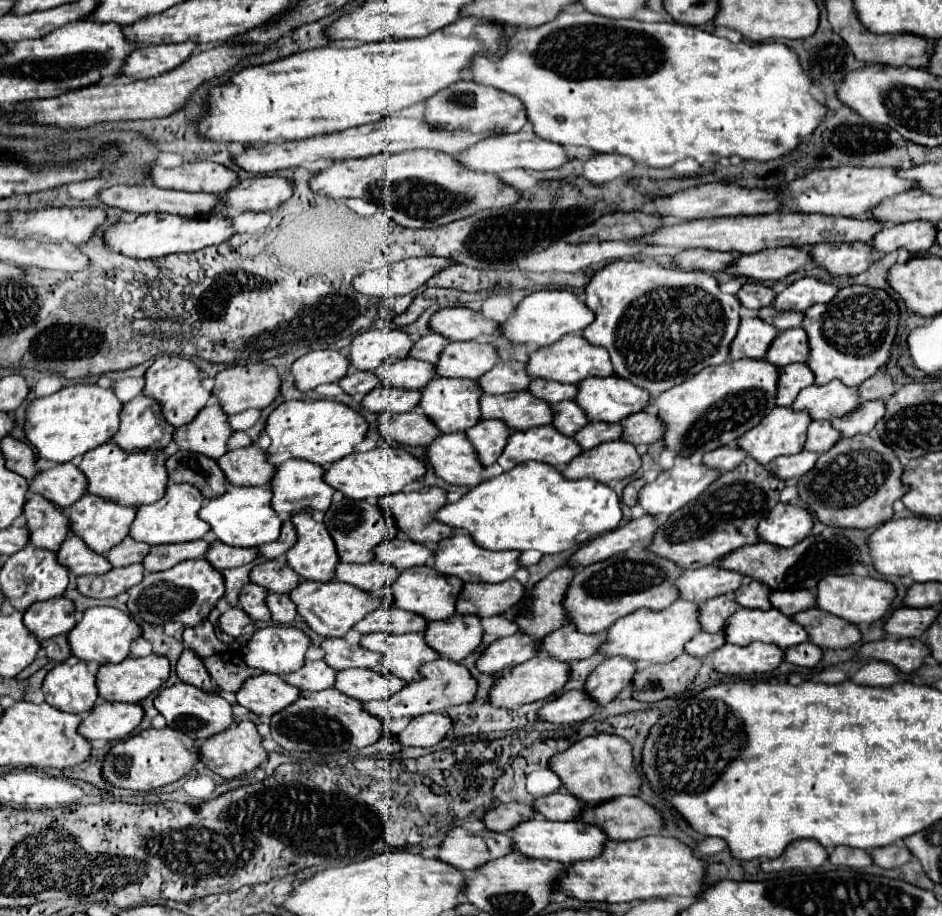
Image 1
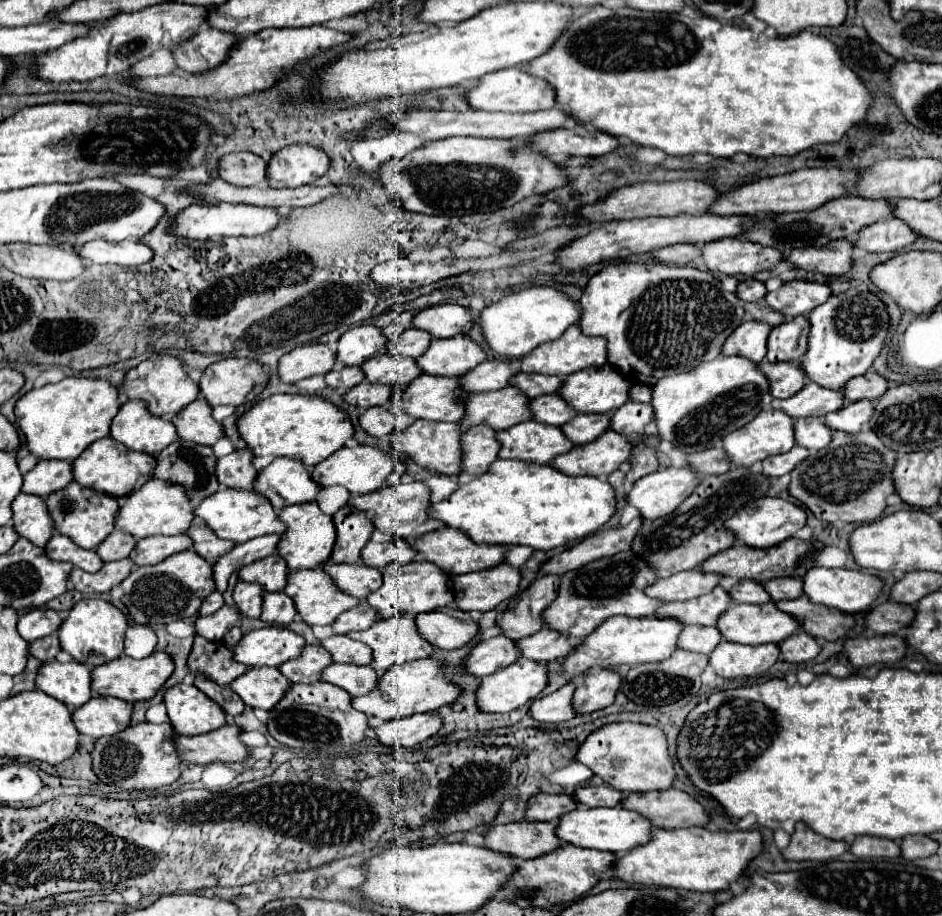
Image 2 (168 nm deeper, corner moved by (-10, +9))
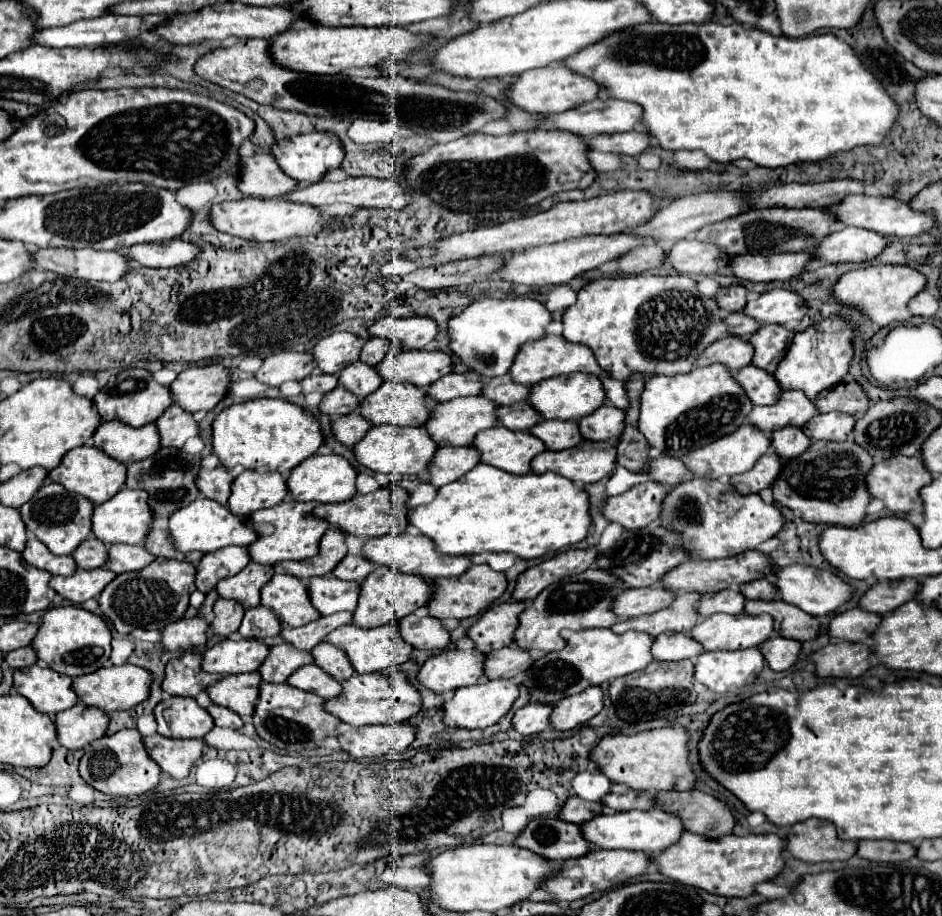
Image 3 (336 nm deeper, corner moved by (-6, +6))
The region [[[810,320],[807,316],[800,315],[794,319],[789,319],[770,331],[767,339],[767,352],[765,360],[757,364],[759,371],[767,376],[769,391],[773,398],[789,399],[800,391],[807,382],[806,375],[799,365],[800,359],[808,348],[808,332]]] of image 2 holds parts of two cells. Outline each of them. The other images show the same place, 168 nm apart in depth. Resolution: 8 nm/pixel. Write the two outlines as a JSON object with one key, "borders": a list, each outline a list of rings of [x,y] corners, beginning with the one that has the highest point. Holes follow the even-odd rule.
{"borders":[[[[800,315],[789,319],[770,331],[765,361],[770,363],[799,363],[808,348],[810,320]]],[[[762,360],[757,364],[759,371],[767,376],[769,391],[773,398],[789,399],[800,391],[807,382],[799,363],[770,363]]]]}

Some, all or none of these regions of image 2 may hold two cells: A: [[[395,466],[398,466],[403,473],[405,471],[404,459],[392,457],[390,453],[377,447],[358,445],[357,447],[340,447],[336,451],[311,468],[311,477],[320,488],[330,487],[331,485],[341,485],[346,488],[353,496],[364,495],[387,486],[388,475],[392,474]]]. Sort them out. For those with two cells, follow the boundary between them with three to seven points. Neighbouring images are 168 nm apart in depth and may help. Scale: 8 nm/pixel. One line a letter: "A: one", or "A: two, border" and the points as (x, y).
A: one

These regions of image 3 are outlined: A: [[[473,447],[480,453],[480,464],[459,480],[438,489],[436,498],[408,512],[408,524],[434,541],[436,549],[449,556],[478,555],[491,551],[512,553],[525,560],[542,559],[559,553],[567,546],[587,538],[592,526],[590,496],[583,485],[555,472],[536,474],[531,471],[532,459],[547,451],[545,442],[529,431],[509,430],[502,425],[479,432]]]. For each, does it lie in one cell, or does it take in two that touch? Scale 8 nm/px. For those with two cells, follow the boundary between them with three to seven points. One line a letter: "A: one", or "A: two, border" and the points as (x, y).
A: two, border (481, 461), (510, 473), (523, 474), (531, 471)

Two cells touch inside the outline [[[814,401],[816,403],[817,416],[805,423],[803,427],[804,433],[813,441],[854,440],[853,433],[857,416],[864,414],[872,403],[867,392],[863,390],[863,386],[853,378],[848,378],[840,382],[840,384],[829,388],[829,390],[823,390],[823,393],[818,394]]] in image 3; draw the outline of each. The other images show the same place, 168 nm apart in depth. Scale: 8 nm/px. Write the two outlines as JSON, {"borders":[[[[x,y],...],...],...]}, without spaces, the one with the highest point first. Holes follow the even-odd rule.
{"borders":[[[[848,378],[829,390],[823,390],[814,401],[817,413],[838,411],[855,416],[864,414],[872,403],[863,386],[853,378]]],[[[845,412],[817,413],[817,416],[805,423],[803,430],[813,441],[854,440],[853,433],[856,419],[857,416],[845,414]]]]}

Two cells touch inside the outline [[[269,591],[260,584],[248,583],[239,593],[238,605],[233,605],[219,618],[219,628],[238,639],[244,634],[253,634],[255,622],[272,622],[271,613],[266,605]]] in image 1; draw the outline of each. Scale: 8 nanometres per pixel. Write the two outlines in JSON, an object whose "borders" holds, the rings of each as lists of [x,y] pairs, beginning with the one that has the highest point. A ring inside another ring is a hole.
{"borders":[[[[248,583],[239,593],[238,606],[255,622],[272,622],[271,613],[266,605],[269,591],[260,584]]],[[[233,605],[230,610],[226,610],[219,618],[219,628],[236,640],[244,634],[253,634],[257,629],[254,624],[255,621],[250,619],[247,612],[243,612],[238,605]]]]}

